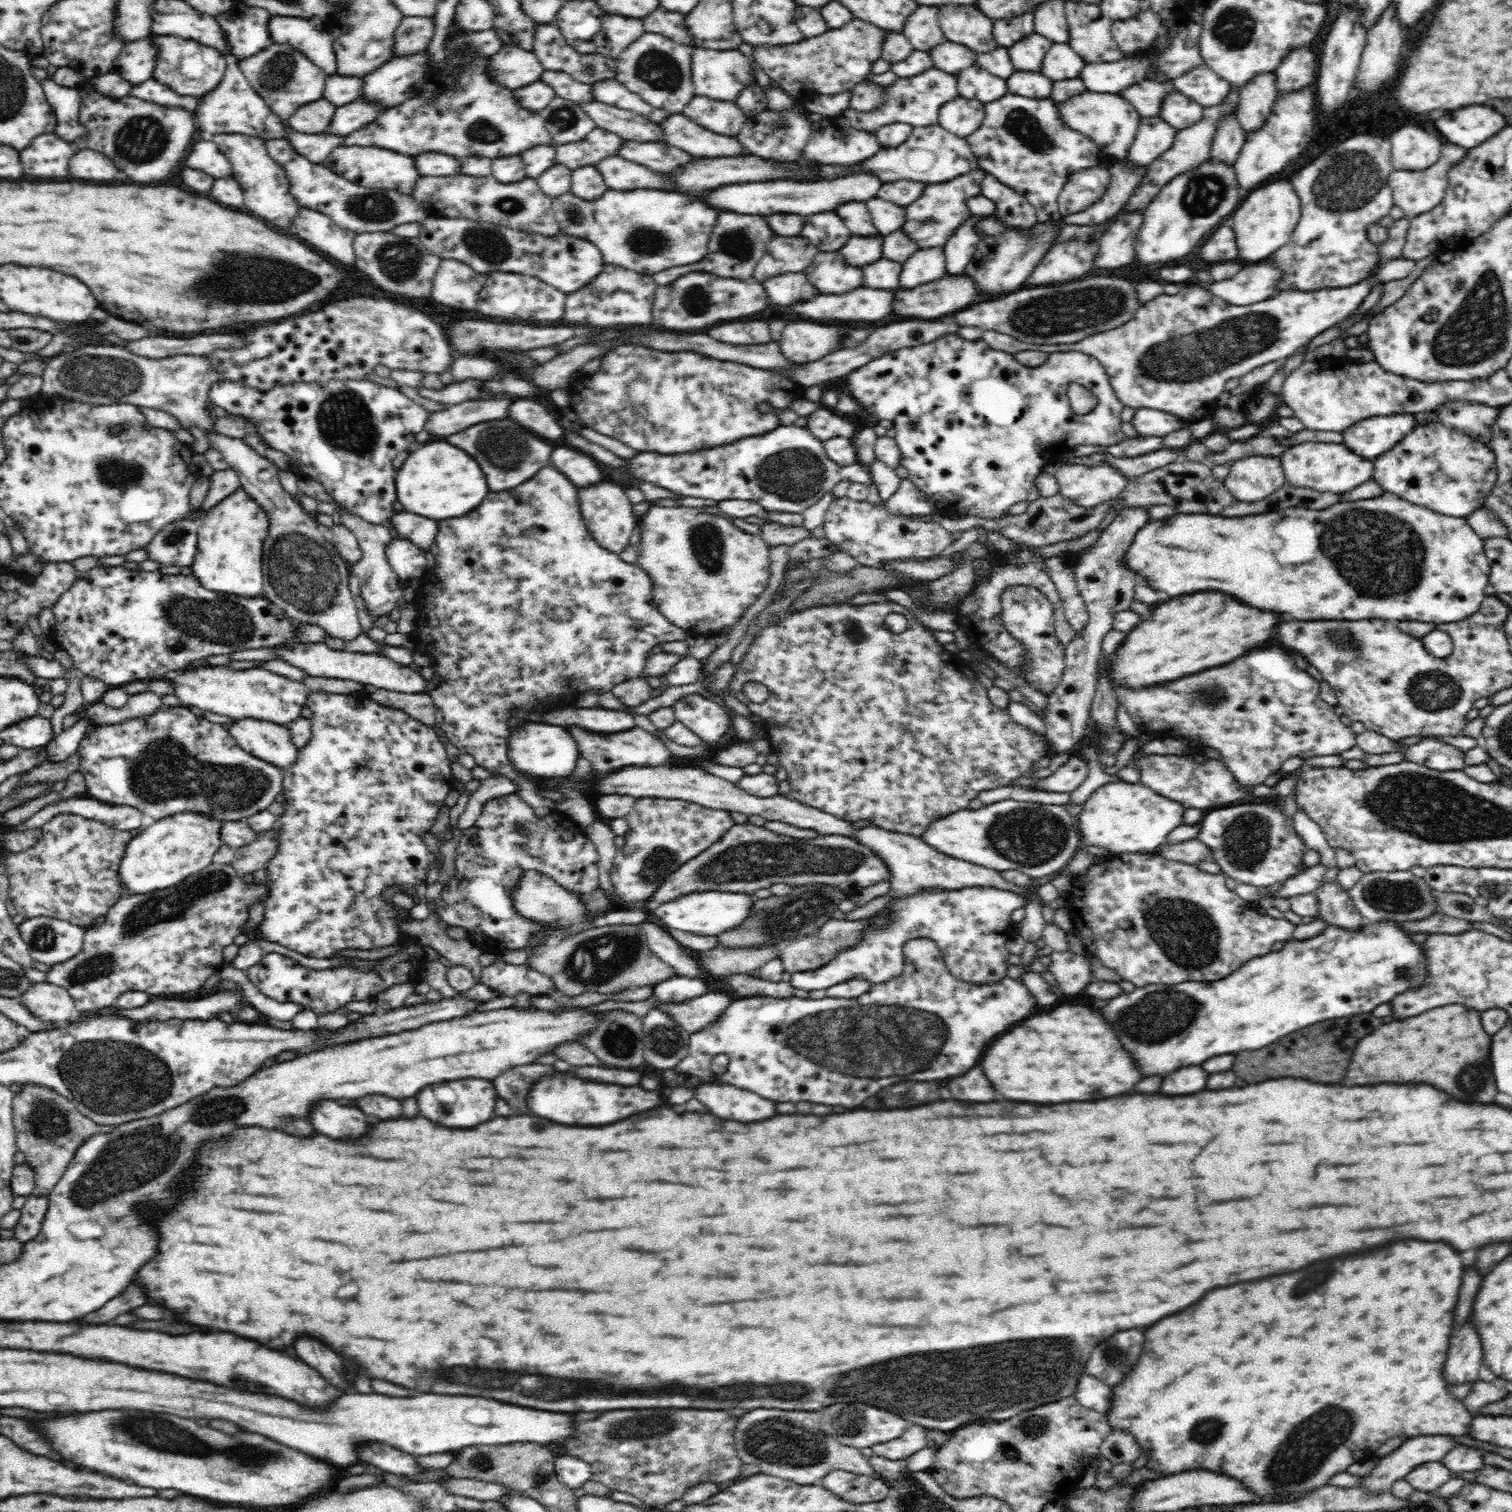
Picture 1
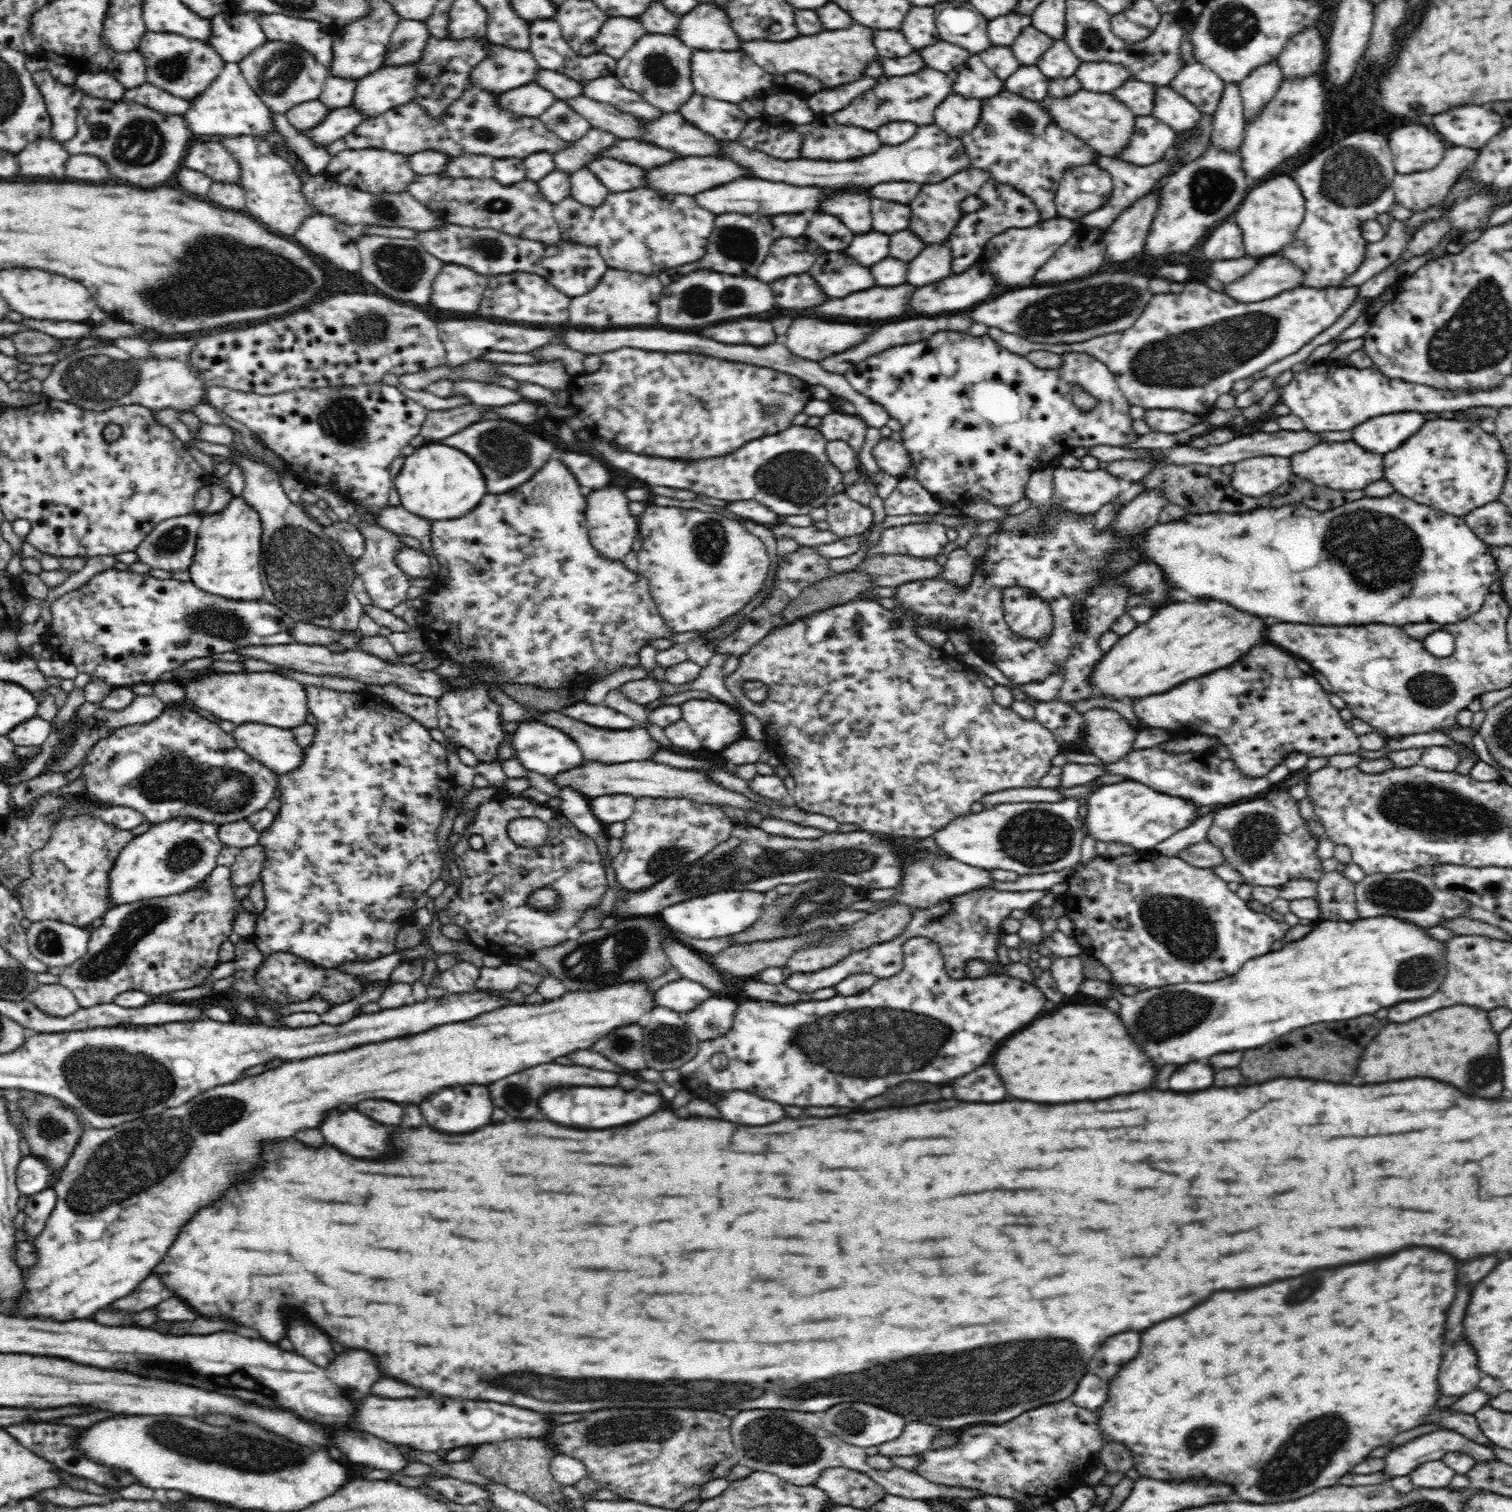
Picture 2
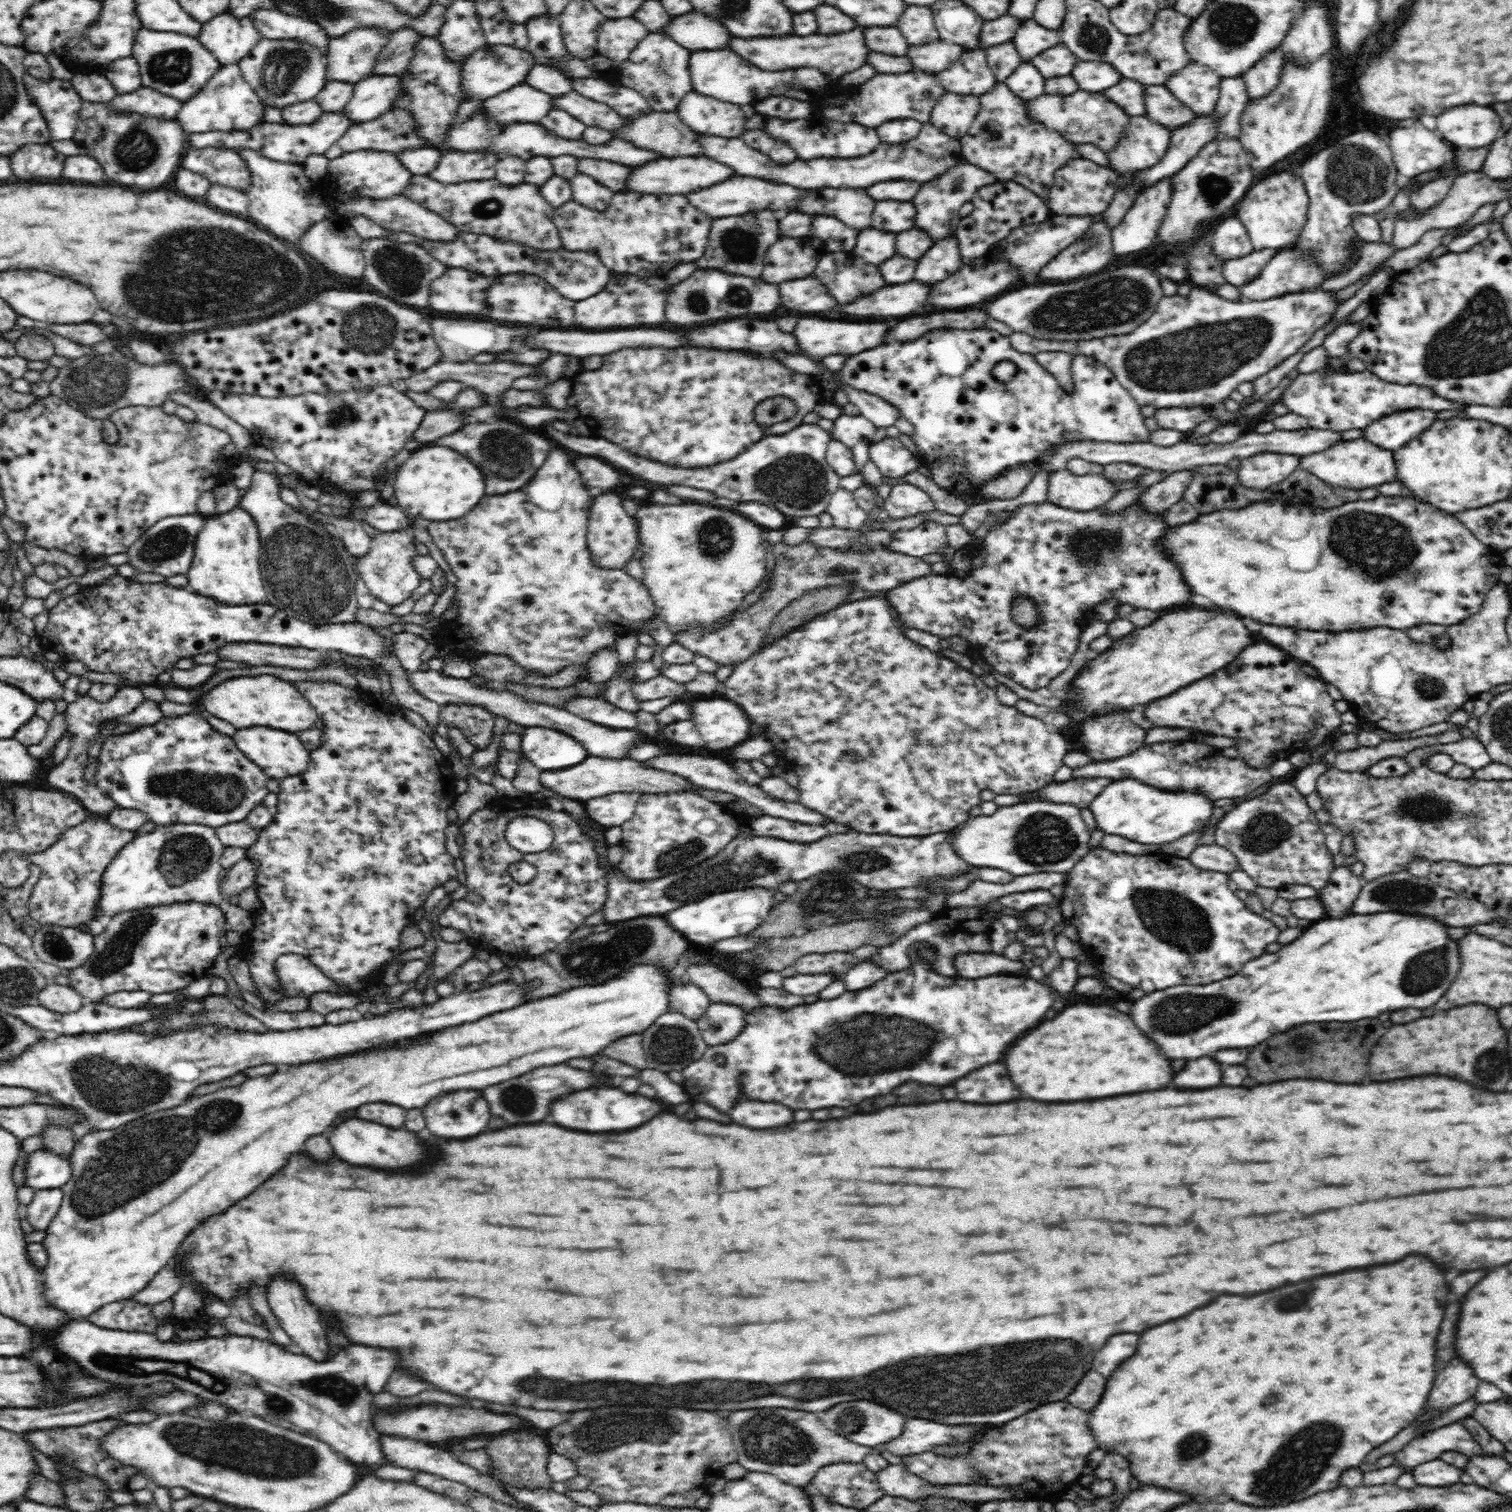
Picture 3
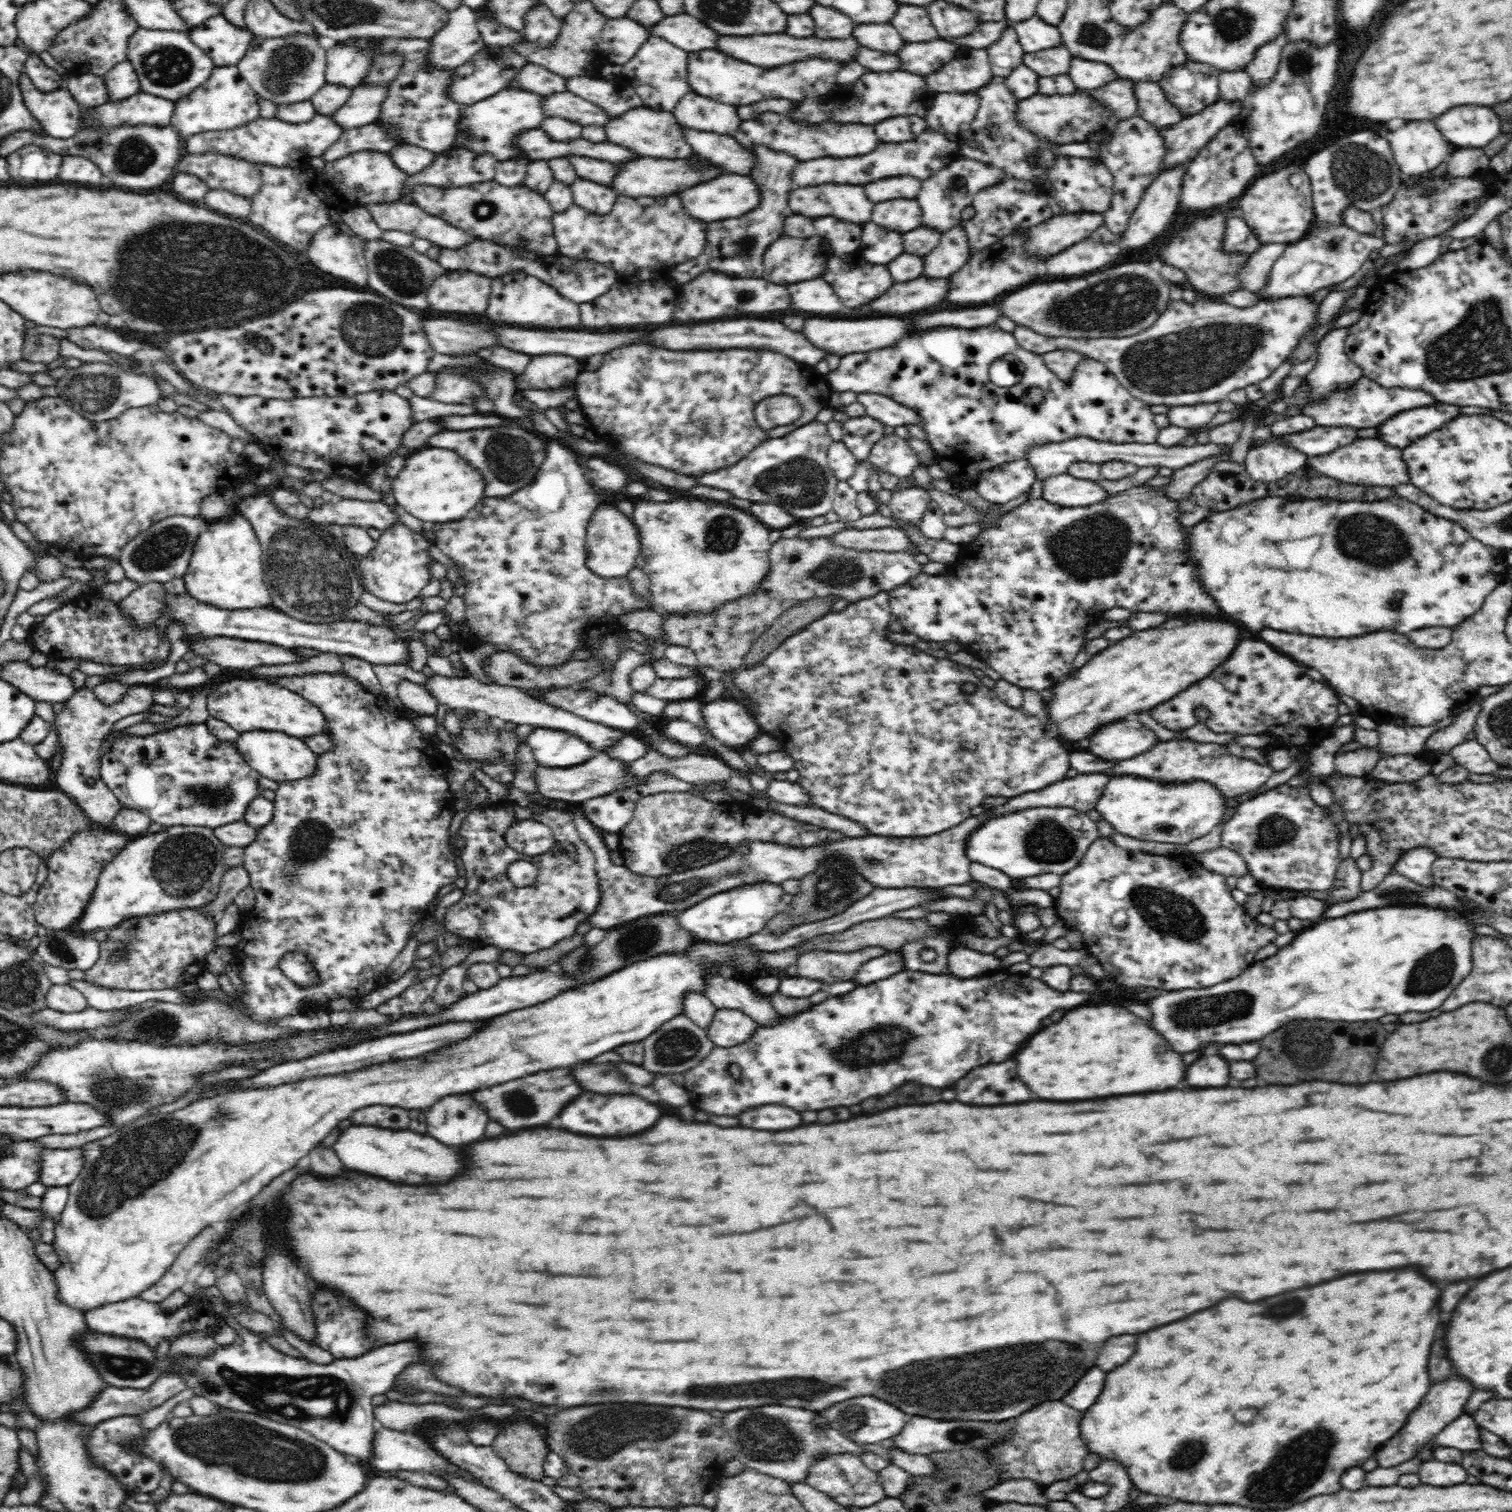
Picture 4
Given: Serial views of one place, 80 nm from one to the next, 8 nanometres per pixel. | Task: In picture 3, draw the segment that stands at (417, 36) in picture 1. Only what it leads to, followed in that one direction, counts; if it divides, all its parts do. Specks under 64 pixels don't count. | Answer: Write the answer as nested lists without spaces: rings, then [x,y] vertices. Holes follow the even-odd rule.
[[[400,29],[390,34],[388,44],[376,56],[372,76],[401,76],[412,60],[414,44],[422,37],[414,29]]]

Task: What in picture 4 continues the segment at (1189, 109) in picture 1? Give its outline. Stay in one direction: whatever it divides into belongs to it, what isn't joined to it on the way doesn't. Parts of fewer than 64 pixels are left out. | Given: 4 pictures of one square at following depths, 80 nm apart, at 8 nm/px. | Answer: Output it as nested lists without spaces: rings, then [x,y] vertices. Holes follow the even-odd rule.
[[[1133,82],[1132,93],[1136,99],[1134,116],[1158,127],[1168,127],[1183,119],[1180,111],[1166,101],[1162,87],[1156,82]]]

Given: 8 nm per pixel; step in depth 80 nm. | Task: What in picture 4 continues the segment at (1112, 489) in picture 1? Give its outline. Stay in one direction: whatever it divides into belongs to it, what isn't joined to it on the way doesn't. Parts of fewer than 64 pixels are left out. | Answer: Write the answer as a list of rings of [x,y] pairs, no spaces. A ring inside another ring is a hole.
[[[1067,472],[1043,480],[1042,498],[1065,507],[1088,506],[1109,498],[1097,481],[1074,478]]]

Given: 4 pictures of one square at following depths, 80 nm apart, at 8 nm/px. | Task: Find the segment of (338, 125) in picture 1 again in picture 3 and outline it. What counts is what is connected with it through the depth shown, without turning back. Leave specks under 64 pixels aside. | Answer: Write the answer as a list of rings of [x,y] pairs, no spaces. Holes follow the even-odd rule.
[[[322,113],[312,124],[292,125],[286,122],[260,122],[248,130],[232,130],[230,132],[212,131],[194,133],[190,136],[190,144],[194,148],[214,147],[239,152],[250,149],[276,162],[302,165],[308,155],[324,155],[325,152],[346,134],[350,128],[350,119],[344,113]]]

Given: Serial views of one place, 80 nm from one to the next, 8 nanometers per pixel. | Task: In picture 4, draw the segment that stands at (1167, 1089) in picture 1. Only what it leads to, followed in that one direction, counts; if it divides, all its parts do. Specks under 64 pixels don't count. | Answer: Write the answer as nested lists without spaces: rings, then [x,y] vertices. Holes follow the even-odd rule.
[[[1202,1056],[1188,1068],[1184,1082],[1200,1088],[1230,1086],[1232,1078],[1230,1078],[1228,1062],[1220,1056]]]

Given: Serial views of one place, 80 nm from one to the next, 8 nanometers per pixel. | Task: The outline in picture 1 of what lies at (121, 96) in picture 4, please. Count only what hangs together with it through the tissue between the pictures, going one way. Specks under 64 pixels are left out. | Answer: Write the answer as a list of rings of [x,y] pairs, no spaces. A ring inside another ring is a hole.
[[[150,37],[128,43],[123,45],[111,72],[118,73],[123,80],[130,82],[133,86],[140,85],[153,76],[152,70],[156,64],[156,56],[158,53]]]

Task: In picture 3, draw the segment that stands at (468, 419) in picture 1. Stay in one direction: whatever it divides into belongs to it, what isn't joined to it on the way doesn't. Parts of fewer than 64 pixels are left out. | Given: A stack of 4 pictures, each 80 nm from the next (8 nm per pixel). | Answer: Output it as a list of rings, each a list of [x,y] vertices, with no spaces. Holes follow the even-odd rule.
[[[428,411],[414,432],[413,440],[425,445],[464,427],[464,415],[452,411]]]

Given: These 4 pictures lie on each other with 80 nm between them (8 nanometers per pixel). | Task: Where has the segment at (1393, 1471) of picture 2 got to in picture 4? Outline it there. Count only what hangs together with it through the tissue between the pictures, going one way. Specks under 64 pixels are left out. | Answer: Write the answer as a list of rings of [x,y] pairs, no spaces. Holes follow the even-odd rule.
[[[1463,1414],[1450,1423],[1432,1442],[1420,1452],[1418,1458],[1422,1460],[1430,1460],[1433,1456],[1435,1447],[1450,1447],[1460,1450],[1462,1453],[1482,1449],[1480,1426],[1472,1416]]]

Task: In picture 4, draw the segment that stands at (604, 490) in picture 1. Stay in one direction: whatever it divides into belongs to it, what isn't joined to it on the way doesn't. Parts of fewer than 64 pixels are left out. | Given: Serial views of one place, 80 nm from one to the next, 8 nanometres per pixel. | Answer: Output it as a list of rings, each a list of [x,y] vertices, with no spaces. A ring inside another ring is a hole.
[[[602,504],[592,515],[586,537],[587,568],[602,578],[627,578],[636,567],[641,542],[634,521],[620,513],[614,504]]]

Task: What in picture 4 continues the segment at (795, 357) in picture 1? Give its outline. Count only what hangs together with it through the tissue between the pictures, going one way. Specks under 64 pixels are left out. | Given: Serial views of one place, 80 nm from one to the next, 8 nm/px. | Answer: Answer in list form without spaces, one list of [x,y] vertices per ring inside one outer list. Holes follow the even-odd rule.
[[[810,318],[804,324],[804,336],[818,348],[824,348],[828,352],[836,352],[840,356],[852,354],[852,352],[868,352],[889,347],[898,342],[902,336],[910,334],[912,320],[900,320],[900,318],[864,318],[864,320],[826,320],[826,318]]]

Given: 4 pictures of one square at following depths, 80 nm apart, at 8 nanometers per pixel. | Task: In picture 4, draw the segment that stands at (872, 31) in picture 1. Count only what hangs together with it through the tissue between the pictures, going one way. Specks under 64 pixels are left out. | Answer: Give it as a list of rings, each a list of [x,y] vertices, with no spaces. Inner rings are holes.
[[[756,34],[752,38],[728,38],[728,36],[720,36],[716,42],[716,50],[738,58],[742,62],[750,62],[762,68],[776,68],[782,64],[790,64],[790,62],[798,62],[802,58],[808,56],[822,56],[828,60],[838,60],[842,64],[850,62],[850,58],[854,60],[854,52],[858,50],[858,42],[854,38],[848,40],[820,40],[818,38],[792,38],[786,34]]]

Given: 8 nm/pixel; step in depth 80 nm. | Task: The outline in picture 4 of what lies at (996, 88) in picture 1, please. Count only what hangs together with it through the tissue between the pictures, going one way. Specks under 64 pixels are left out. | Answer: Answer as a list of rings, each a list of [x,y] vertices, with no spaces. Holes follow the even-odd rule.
[[[986,49],[974,50],[965,58],[952,56],[946,64],[942,64],[938,70],[924,76],[924,83],[928,92],[951,93],[972,92],[988,85],[994,74],[990,66],[989,56]],[[974,56],[974,62],[970,62]]]

